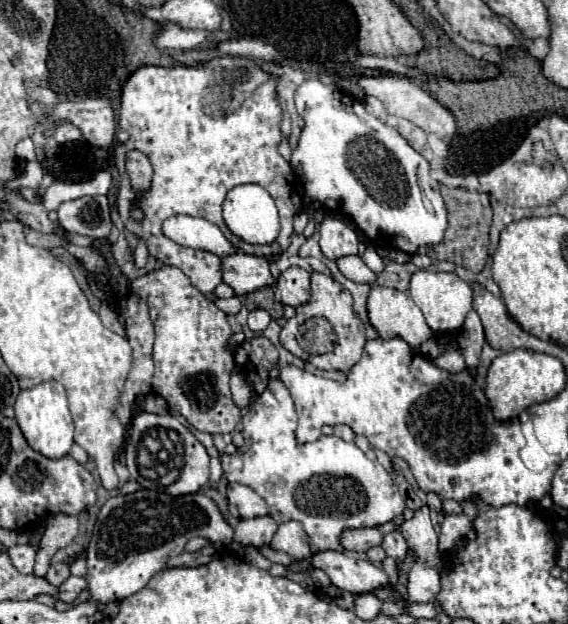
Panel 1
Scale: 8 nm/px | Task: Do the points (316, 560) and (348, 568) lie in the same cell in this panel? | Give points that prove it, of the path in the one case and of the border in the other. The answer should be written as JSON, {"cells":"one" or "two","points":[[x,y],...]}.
{"cells":"one","points":[[344,562]]}

